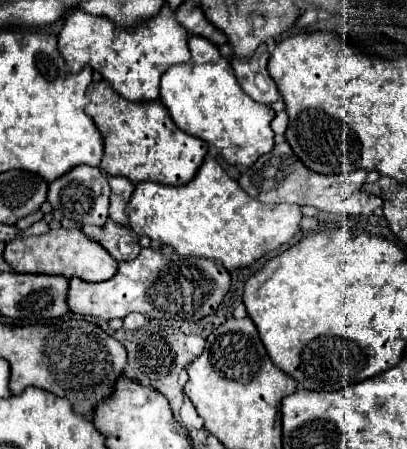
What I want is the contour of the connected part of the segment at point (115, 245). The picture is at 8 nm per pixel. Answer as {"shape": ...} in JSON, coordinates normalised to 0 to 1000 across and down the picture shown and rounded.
{"shape":[[[265,486],[256,508],[246,503],[201,503],[197,508],[216,530],[260,552],[285,579],[324,579],[344,561],[342,526],[319,508],[305,508]]]}

